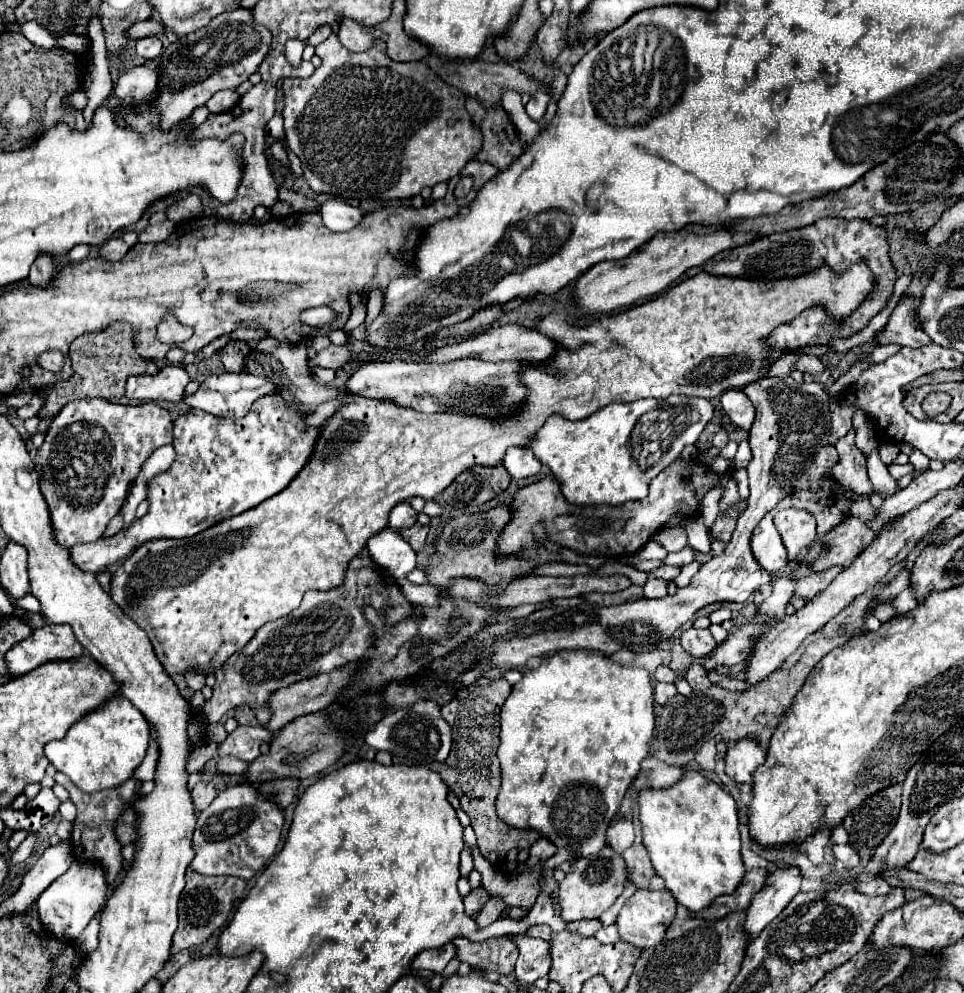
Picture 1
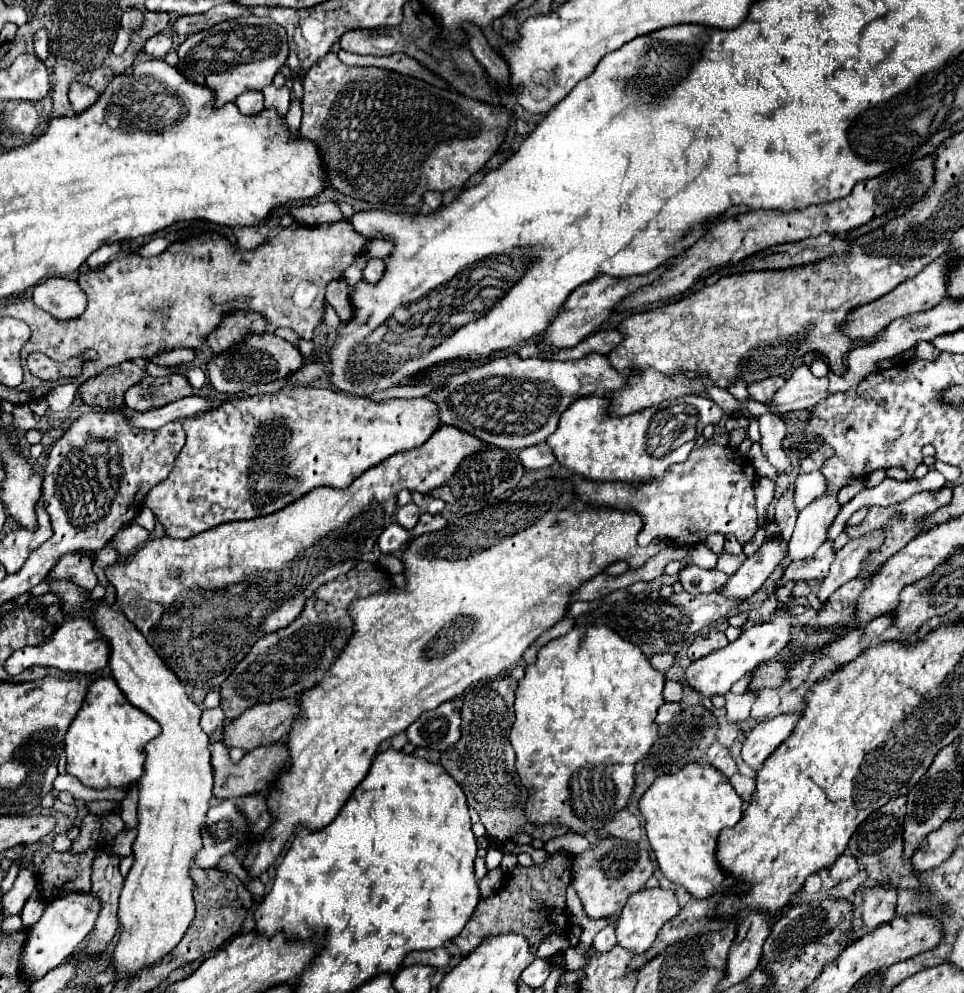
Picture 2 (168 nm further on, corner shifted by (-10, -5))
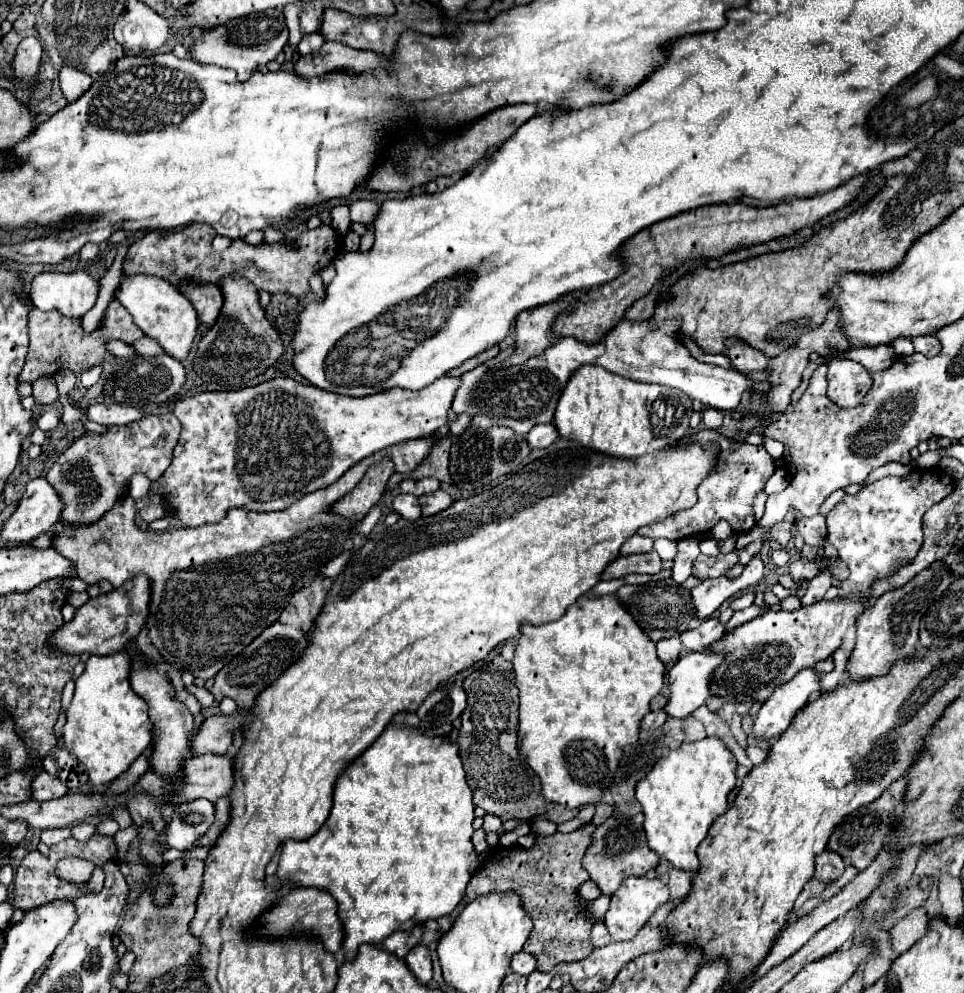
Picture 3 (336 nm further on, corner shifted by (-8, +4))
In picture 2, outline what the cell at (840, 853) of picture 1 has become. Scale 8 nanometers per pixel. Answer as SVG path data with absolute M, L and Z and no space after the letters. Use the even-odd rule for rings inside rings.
M841 854L841 856L837 858L837 862L831 866L831 878L833 878L835 882L849 880L849 878L853 878L857 872L859 872L857 860L855 860L851 854Z

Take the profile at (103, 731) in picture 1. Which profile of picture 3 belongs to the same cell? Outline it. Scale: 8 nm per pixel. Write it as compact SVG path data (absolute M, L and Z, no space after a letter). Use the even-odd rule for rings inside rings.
M119 651L113 655L91 655L85 663L83 675L75 679L75 695L67 709L67 723L63 727L65 745L69 751L73 751L79 761L87 767L89 781L95 787L109 785L113 779L117 779L121 773L129 769L129 765L151 745L151 731L153 723L149 721L147 703L133 691L129 683L129 673L133 667L133 657L129 657L127 651Z

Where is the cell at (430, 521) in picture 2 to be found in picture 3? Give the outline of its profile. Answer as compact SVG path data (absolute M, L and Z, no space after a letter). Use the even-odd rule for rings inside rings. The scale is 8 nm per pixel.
M437 489L437 491L433 491L433 493L421 495L419 501L421 501L421 511L423 511L423 515L427 517L427 515L435 515L435 513L447 509L447 507L453 503L453 497L451 497L449 493L445 493L445 491Z

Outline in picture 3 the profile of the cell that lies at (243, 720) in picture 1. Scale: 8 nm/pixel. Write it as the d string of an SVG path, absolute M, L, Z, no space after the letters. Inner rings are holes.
M237 711L231 717L225 717L225 715L207 717L201 723L199 731L195 733L195 739L191 743L191 753L193 755L205 755L205 753L225 755L231 747L233 731L239 731L245 717L249 717L249 711L245 713Z

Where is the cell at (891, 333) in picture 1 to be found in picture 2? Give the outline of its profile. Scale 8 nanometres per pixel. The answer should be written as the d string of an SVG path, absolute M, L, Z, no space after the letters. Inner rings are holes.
M919 342L919 344L915 346L915 358L933 360L933 358L937 358L937 354L939 354L939 350L937 350L931 342Z

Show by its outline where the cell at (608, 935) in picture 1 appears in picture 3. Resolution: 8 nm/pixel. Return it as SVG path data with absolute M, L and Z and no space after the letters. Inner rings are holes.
M597 921L595 925L593 925L593 931L591 931L591 939L593 939L593 945L597 947L597 945L607 945L609 941L611 941L611 937L609 937L609 931L605 929L605 923L603 921Z

